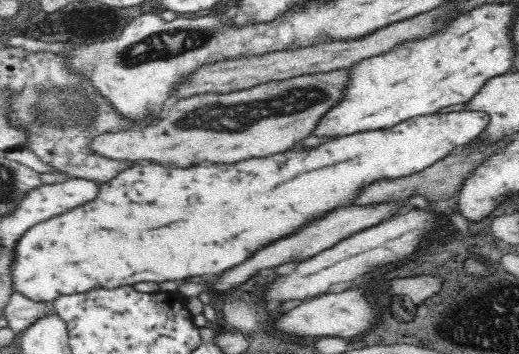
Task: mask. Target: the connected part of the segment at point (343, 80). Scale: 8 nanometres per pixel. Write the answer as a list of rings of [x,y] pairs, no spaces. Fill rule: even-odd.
[[[351,69],[297,75],[285,80],[269,81],[253,88],[229,94],[201,94],[178,101],[166,119],[147,127],[101,134],[93,138],[95,153],[115,160],[149,161],[172,167],[189,168],[201,163],[237,163],[249,158],[265,158],[292,150],[295,144],[307,140],[317,130],[321,118],[345,100],[351,82]]]

